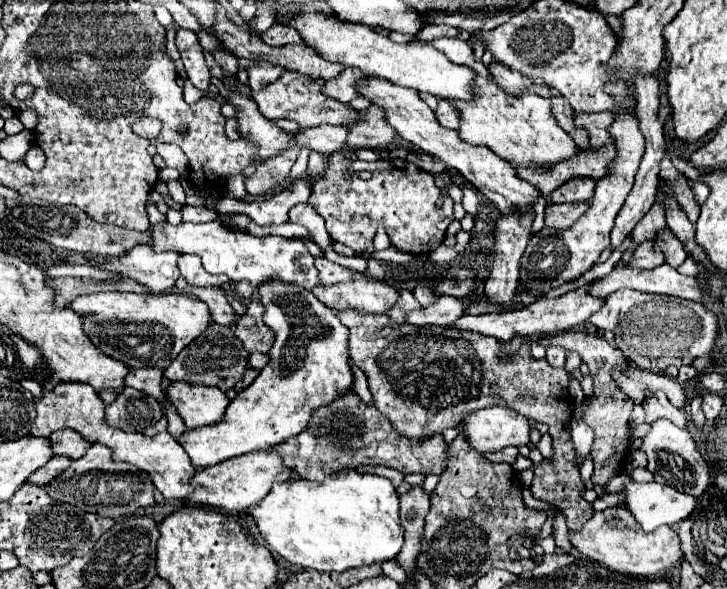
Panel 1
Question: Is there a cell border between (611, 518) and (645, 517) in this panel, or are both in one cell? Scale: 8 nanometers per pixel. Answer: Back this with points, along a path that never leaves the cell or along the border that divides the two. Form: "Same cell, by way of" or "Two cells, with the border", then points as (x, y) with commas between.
Two cells, with the border (621, 505), (629, 511), (629, 514), (632, 514), (636, 523), (646, 533), (655, 531), (658, 527), (664, 525), (674, 527)

